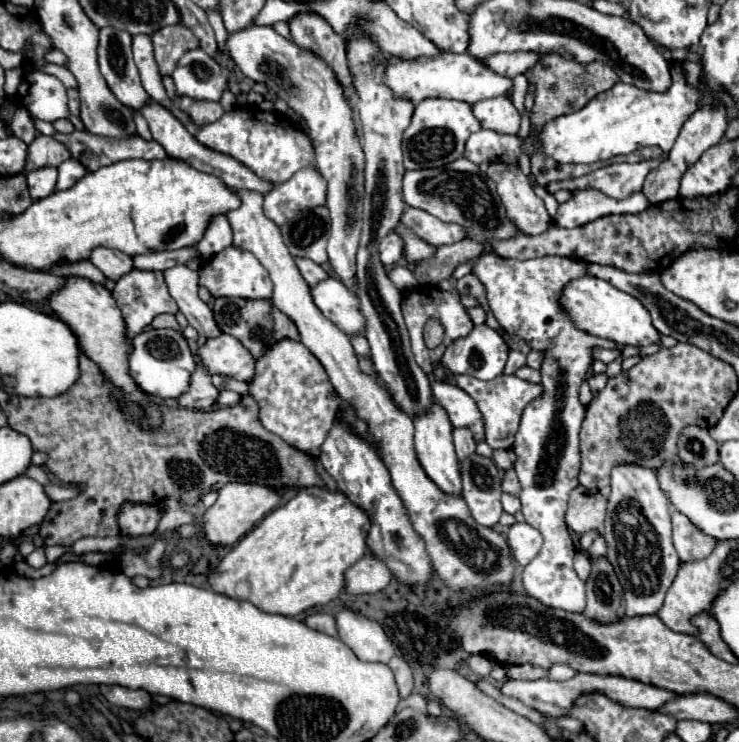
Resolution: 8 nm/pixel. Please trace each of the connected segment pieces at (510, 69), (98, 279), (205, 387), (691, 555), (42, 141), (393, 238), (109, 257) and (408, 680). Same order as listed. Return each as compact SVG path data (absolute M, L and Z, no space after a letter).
M516 51L516 53L496 53L494 57L488 57L488 59L482 61L482 63L490 65L490 69L494 69L496 73L500 73L500 75L504 75L504 77L516 77L516 75L526 73L528 69L532 69L532 67L536 65L536 61L542 59L542 57L544 57L544 53L534 53L534 51Z
M82 261L82 263L74 263L74 265L62 265L62 267L54 267L50 273L54 275L64 275L64 277L84 277L90 279L94 283L102 283L104 285L104 275L90 263L90 261Z
M187 339L187 341L194 355L197 367L196 371L194 371L194 377L192 377L192 383L190 383L190 391L184 393L182 397L178 397L178 403L182 407L188 407L188 409L208 411L208 409L212 409L212 405L218 399L218 389L212 385L210 373L204 369L201 359L197 356L197 342L191 339Z
M678 511L672 513L672 525L674 525L674 547L678 551L680 561L704 559L712 553L714 545L718 543L714 541L714 537L698 533L698 529L694 529L694 525L690 525L690 521L686 521L686 517L682 517L682 513Z
M38 135L32 145L28 147L28 161L26 171L34 171L40 167L58 167L60 163L68 161L72 155L64 143L54 137Z
M388 233L380 241L378 251L380 251L382 265L384 267L392 267L392 265L396 265L402 259L402 239L396 233Z
M98 247L98 249L92 251L90 261L112 281L118 281L120 277L124 277L126 273L130 273L134 269L132 257L116 251L116 249Z
M392 657L388 667L394 671L394 677L396 677L396 685L398 685L398 691L400 691L400 697L406 699L410 693L412 693L412 671L408 667L408 663L400 657Z

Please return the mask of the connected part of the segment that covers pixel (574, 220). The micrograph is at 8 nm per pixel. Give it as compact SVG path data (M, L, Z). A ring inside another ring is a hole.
M586 189L574 191L572 199L560 205L554 221L560 227L580 227L612 213L640 213L646 211L650 205L652 203L646 199L644 193L634 193L634 197L628 197L626 201L614 201L604 193Z

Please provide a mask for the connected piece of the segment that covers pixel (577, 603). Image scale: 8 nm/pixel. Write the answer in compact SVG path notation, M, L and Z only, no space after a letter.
M486 253L474 263L470 273L484 283L488 305L498 323L506 329L506 333L524 339L532 351L544 353L540 367L544 393L524 409L520 429L512 445L512 451L516 453L514 469L522 487L520 501L524 521L538 529L544 539L540 553L524 567L524 589L528 595L548 607L582 613L586 605L584 583L578 579L572 567L576 549L564 523L568 493L572 487L576 487L580 471L578 431L586 407L578 401L578 391L594 361L594 347L616 349L618 345L614 341L600 339L576 329L558 303L564 285L570 279L586 275L584 263L576 259L546 255L526 261L514 261Z

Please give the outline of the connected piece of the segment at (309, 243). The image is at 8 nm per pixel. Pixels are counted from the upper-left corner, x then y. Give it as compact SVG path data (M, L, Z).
M316 207L298 213L280 227L284 243L294 257L308 257L316 263L326 263L326 241L330 237L330 215L326 207Z

